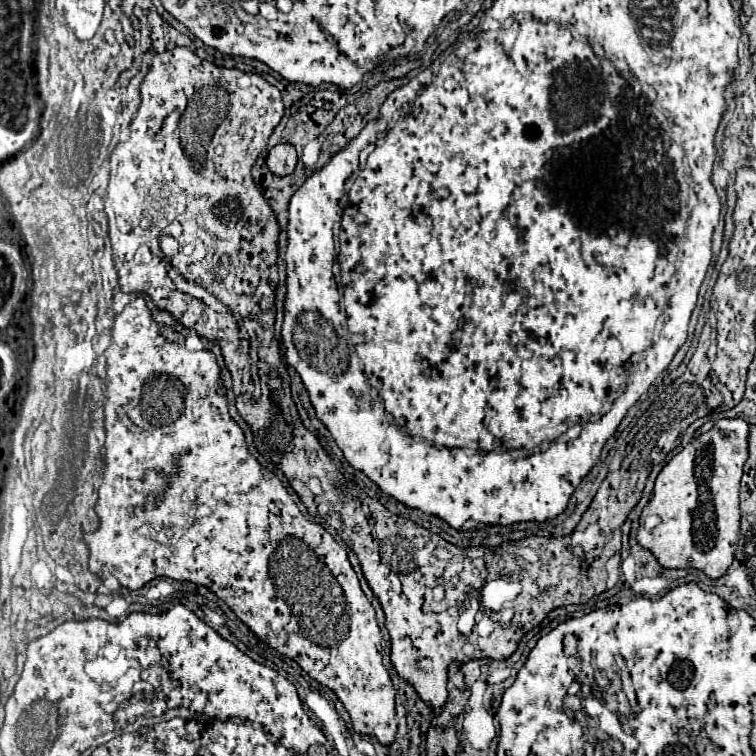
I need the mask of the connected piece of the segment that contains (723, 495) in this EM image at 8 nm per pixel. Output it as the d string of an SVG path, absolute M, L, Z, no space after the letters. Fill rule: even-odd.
M718 419L702 425L694 439L674 455L660 475L656 477L656 487L650 503L644 507L642 515L658 515L660 525L648 529L638 527L636 539L640 547L650 551L664 569L700 569L710 579L718 579L734 561L738 531L740 531L740 509L738 509L738 489L742 479L742 467L748 459L748 423L744 419Z

